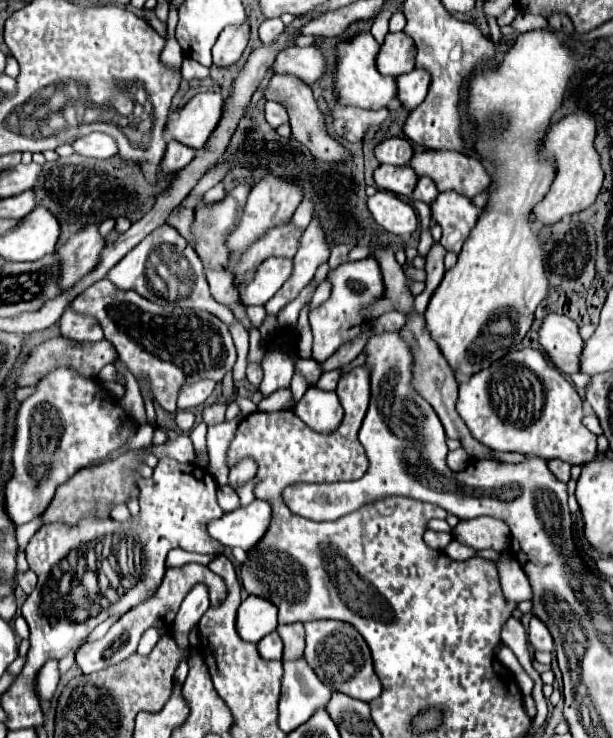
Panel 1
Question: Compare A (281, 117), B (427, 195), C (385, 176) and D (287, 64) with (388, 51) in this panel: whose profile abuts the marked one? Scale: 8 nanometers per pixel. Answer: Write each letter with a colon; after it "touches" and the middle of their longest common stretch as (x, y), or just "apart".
A: apart
B: apart
C: apart
D: apart

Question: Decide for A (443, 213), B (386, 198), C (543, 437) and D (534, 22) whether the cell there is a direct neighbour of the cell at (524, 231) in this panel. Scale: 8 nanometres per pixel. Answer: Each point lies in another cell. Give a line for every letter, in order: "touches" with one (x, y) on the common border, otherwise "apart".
A: touches (470, 231)
B: apart
C: touches (488, 366)
D: touches (532, 30)

